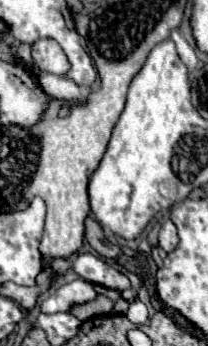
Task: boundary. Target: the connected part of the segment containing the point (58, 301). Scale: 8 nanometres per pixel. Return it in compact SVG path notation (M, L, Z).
M75 279L71 283L65 283L63 287L55 289L51 297L47 297L41 303L41 313L59 313L59 311L69 311L71 305L93 301L97 297L95 289L91 283L83 279Z

